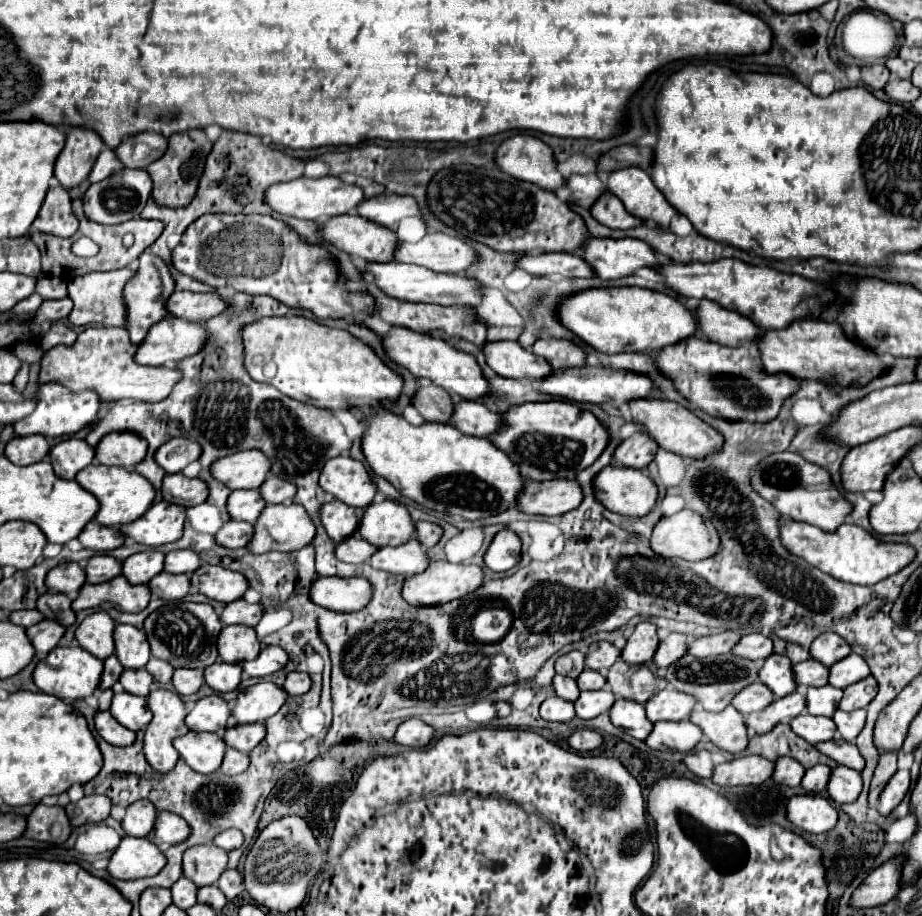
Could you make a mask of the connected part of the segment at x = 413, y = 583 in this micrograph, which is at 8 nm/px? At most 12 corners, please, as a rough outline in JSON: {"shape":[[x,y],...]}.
{"shape":[[439,560],[407,578],[411,606],[435,606],[475,592],[483,570]]}

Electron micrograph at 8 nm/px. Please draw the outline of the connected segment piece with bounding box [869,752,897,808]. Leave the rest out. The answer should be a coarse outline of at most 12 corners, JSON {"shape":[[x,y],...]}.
{"shape":[[897,752],[879,756],[871,778],[869,808],[889,778],[897,772]]}

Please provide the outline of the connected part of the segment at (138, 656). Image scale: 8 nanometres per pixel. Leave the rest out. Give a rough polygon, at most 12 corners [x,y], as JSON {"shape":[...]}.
{"shape":[[117,624],[115,656],[143,668],[151,652],[143,630]]}

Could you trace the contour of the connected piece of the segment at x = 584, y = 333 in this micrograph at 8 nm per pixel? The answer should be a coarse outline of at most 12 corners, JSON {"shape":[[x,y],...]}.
{"shape":[[645,288],[563,296],[557,320],[605,354],[653,352],[697,332]]}

